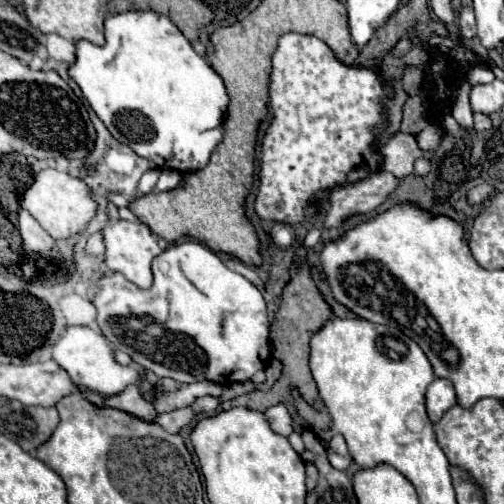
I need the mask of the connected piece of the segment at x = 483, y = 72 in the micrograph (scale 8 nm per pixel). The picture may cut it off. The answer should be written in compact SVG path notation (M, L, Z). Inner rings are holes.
M474 65L474 67L466 69L466 73L462 73L462 77L466 77L470 87L482 85L482 83L492 83L496 79L494 73L488 67L482 67L482 65Z

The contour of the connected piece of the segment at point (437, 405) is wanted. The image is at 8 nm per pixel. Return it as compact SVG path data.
M436 379L426 391L426 409L432 423L438 423L440 417L456 405L454 385L448 379Z

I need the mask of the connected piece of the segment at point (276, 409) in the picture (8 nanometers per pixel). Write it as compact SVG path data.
M274 405L270 409L266 409L266 419L270 423L270 429L278 435L284 435L288 437L292 433L292 419L290 419L290 413L284 405Z

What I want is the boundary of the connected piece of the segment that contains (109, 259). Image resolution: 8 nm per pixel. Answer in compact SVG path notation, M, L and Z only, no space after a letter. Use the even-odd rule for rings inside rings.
M116 221L110 223L104 229L104 243L106 243L106 267L114 273L122 273L128 281L132 281L134 285L138 285L140 289L148 289L152 285L152 261L154 257L158 257L162 253L162 249L158 247L158 239L152 237L152 231L148 229L148 225L136 221Z

